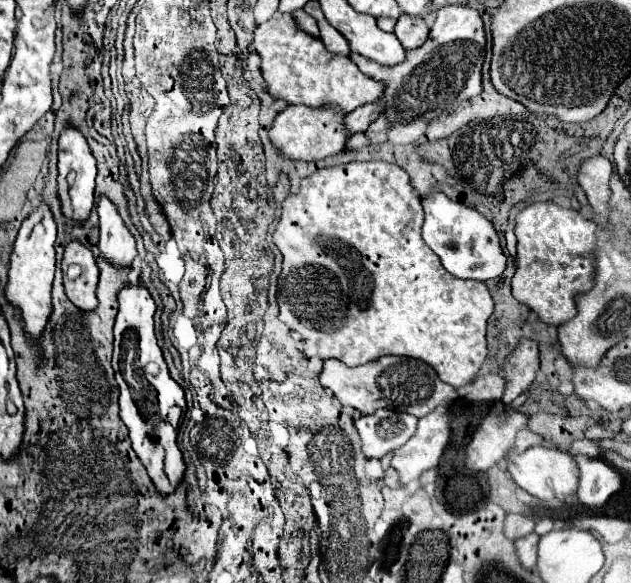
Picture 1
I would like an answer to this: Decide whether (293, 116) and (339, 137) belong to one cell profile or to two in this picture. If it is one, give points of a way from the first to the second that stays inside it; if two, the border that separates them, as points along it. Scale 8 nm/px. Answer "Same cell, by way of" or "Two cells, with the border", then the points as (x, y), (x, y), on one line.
Same cell, by way of (305, 131)

